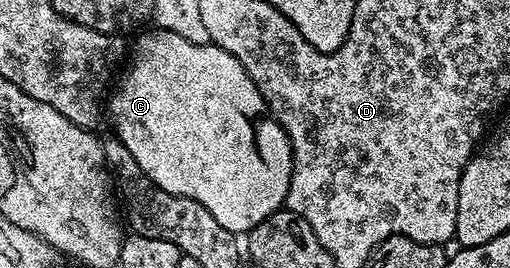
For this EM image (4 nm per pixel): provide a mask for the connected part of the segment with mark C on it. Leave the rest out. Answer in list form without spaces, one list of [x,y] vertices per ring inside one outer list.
[[[159,27],[151,28],[145,28],[139,34],[141,37],[130,45],[132,62],[129,63],[128,70],[125,71],[124,78],[121,79],[120,86],[112,97],[112,102],[110,102],[111,97],[107,102],[107,112],[108,109],[112,112],[112,125],[116,128],[113,129],[115,136],[119,137],[126,151],[134,155],[134,163],[138,163],[138,167],[142,167],[144,174],[162,191],[170,195],[182,195],[186,199],[194,199],[202,203],[202,207],[206,207],[206,211],[210,211],[210,215],[214,215],[214,219],[218,219],[218,223],[222,223],[226,231],[230,231],[233,235],[246,235],[251,229],[258,227],[258,223],[265,221],[272,213],[277,213],[284,205],[292,178],[292,144],[288,142],[286,131],[268,110],[268,105],[262,99],[254,79],[250,79],[246,67],[242,67],[242,63],[238,63],[238,59],[234,59],[230,51],[222,51],[222,47],[211,43],[206,45],[190,43],[190,39],[182,39],[182,35],[174,31],[166,31]]]

